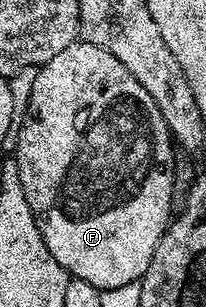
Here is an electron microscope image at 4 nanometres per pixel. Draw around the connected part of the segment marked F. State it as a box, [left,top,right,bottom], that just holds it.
[16,40,176,291]

